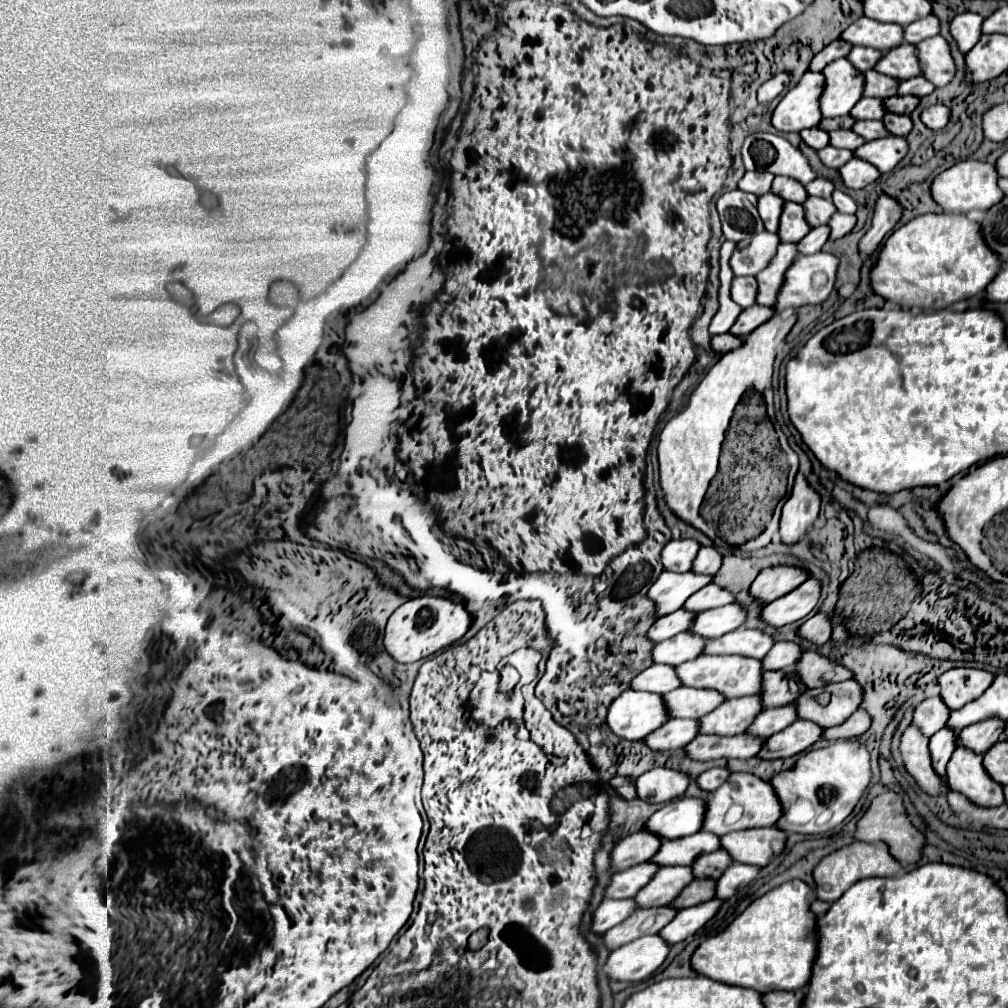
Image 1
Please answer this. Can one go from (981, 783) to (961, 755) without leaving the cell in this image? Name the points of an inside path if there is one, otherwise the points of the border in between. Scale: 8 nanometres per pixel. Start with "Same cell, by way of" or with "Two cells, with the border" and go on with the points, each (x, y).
Same cell, by way of (959, 763)

